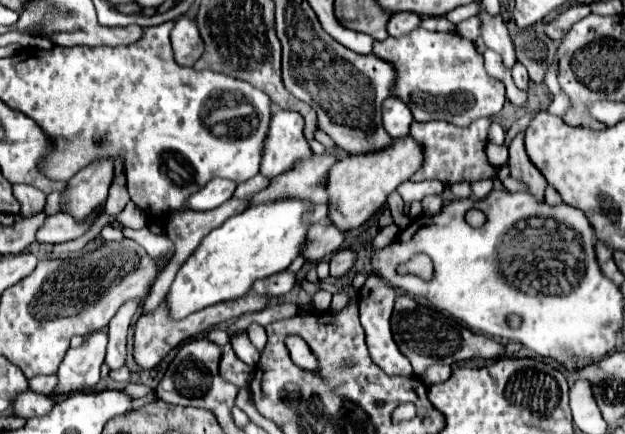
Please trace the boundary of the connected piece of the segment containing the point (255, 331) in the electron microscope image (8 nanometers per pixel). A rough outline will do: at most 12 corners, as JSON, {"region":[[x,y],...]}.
{"region":[[250,325],[248,337],[260,351],[266,345],[262,325]]}

